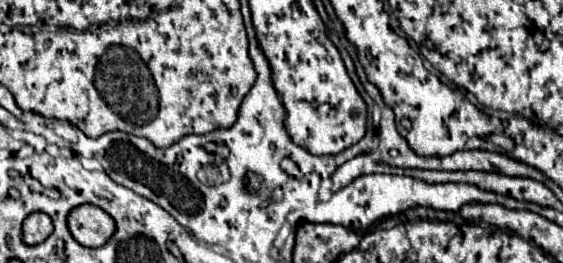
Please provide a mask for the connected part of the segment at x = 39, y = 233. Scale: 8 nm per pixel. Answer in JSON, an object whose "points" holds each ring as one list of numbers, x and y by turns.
{"points":[[44,212,30,214,22,224,22,242,28,246,44,242,52,234,52,220]]}

